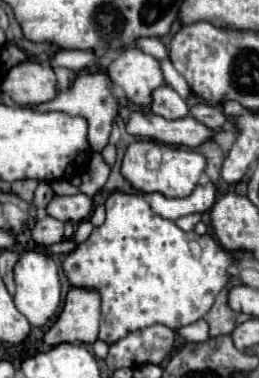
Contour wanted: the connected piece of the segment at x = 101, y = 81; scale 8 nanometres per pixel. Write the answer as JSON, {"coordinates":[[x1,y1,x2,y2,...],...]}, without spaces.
{"coordinates":[[88,70,80,72,78,78,74,80,72,88,60,92,54,100,50,102,44,102,38,106,40,112,50,112,50,110,60,110,60,112,66,112,70,116,82,116,86,118,88,122,88,142,90,142,90,150,92,152,100,152,106,144,108,144,108,138,110,138,110,130,112,130,112,124,114,124,114,118,116,118,116,112,118,112,118,100,112,96,112,92,108,90,108,84,110,84,110,78,106,74,92,74]]}

